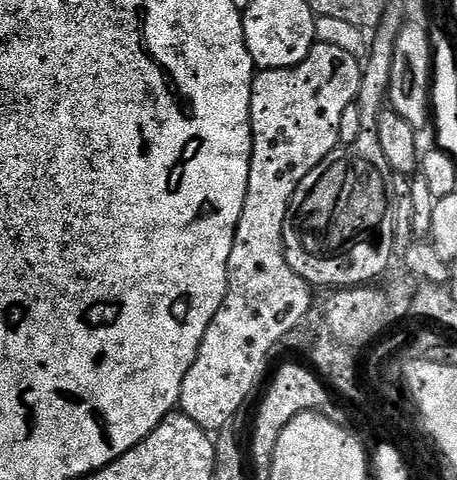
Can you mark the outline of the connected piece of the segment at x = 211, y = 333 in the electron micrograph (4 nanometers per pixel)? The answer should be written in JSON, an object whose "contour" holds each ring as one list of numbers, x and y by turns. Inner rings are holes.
{"contour":[[317,41,314,42,312,49,307,53,307,57,299,65,288,67,287,69,271,69,270,71,261,69,253,76,253,92,251,93,251,133,253,134,251,169,249,170,249,180,247,181,247,197,243,201,243,213,239,217,239,225,235,229,235,245,231,245,227,293,223,297,223,305,219,305,219,313,215,313,207,333,203,333,203,341,199,345,199,353,195,357,191,369,187,369,187,377,183,377,183,389,181,390,181,402,179,404,180,414,191,417,191,421,195,421,195,425,199,425,205,431,217,433,230,426,229,422,240,413,241,406,248,401,249,394,257,387,257,382,261,378,263,378,262,380,266,378,267,372,270,370,269,354,276,349,277,342,280,339,287,338,304,321,305,314,308,313,309,306,313,303,312,293,314,294,314,292,311,290,311,285,303,277,299,277,299,273,295,273,295,269,291,269,291,265,287,265,285,242,283,241,283,225,287,217,287,209,295,197,295,189,299,189,303,177,307,177,307,173,311,173,311,169,315,169,315,165,319,165,319,161,323,161,323,157,331,154,340,144,339,125,342,120,342,114,346,111,347,105,357,102,362,66,362,60,347,53,346,50,339,49,336,45]]}

